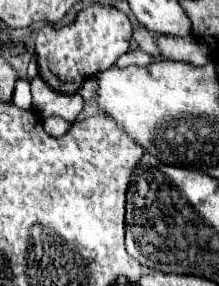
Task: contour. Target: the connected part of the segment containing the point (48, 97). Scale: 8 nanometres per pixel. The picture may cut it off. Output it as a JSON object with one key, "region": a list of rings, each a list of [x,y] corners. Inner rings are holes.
{"region":[[[38,75],[30,81],[30,85],[32,85],[32,107],[42,119],[56,115],[74,123],[84,109],[84,99],[80,93],[74,95],[58,93],[52,87],[48,87],[48,83]]]}

